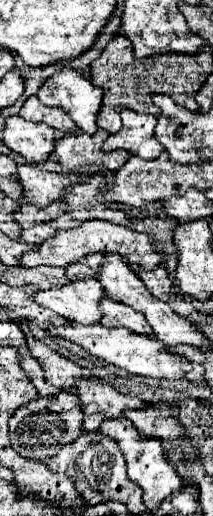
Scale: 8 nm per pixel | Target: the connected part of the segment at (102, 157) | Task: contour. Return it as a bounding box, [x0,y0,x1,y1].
[54,128,124,170]

